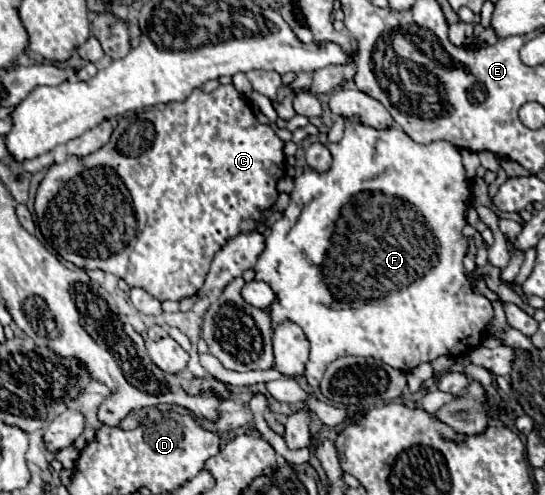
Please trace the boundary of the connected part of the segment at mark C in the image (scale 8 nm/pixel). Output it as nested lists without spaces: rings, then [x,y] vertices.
[[[220,85],[212,93],[204,93],[202,89],[194,89],[192,95],[182,103],[166,103],[164,107],[150,107],[142,111],[128,113],[126,117],[118,119],[118,127],[114,129],[110,141],[98,149],[96,153],[90,153],[88,157],[76,157],[70,155],[64,163],[50,165],[42,183],[36,191],[34,211],[38,219],[38,227],[46,239],[46,243],[66,261],[74,263],[80,269],[100,269],[104,273],[112,273],[120,279],[124,279],[130,287],[142,287],[152,297],[164,301],[178,301],[186,295],[196,293],[208,275],[210,263],[214,255],[226,245],[226,241],[238,233],[248,233],[258,227],[260,213],[268,207],[272,207],[278,199],[276,183],[284,175],[284,141],[274,133],[270,125],[262,125],[256,121],[250,103],[244,95],[240,95],[234,85]]]

